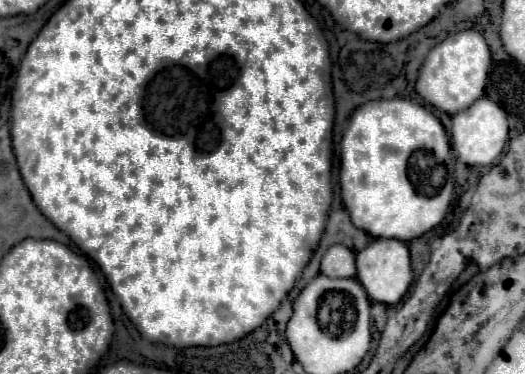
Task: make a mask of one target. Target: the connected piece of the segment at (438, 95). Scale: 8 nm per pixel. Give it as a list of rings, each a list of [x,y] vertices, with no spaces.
[[[475,29],[461,31],[449,35],[445,41],[437,43],[429,51],[425,63],[421,65],[415,89],[433,107],[449,115],[455,115],[457,111],[465,111],[465,107],[471,107],[477,99],[483,97],[489,67],[491,67],[491,53],[483,35]]]

